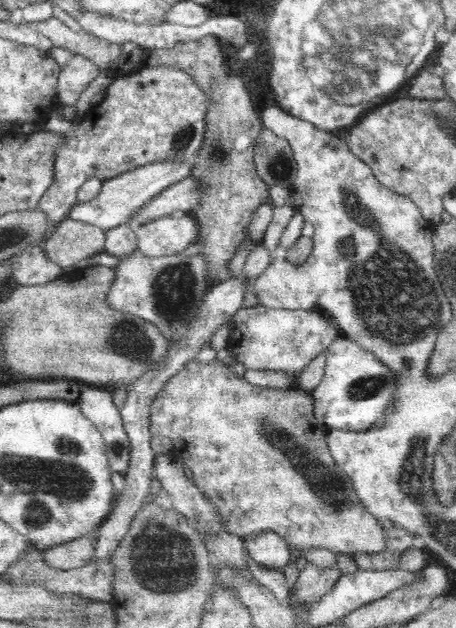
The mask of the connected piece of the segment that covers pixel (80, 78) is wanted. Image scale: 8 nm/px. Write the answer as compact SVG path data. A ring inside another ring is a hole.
M75 54L67 65L61 68L58 78L58 101L64 107L75 105L79 100L80 94L88 87L89 83L92 83L96 79L96 76L101 71L96 63L80 54Z

